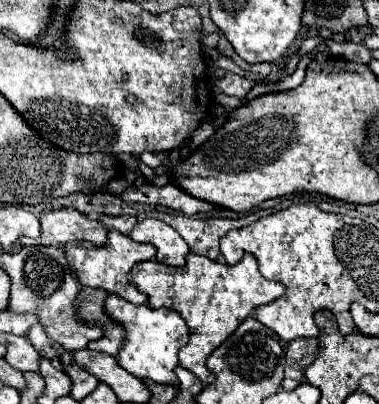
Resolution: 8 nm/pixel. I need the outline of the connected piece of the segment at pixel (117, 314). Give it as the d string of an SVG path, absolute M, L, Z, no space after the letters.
M109 294L105 300L105 312L127 330L125 346L115 356L119 366L123 366L127 372L131 372L137 378L151 378L157 384L177 386L177 376L173 372L175 366L179 364L177 354L179 354L179 348L183 348L189 340L189 330L183 316L171 308L153 310L147 304L137 306L113 294Z

